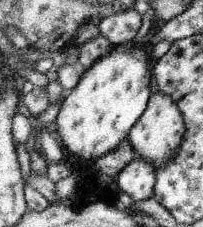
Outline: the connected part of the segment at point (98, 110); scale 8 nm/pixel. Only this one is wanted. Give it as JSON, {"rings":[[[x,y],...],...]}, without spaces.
{"rings":[[[132,39],[114,46],[106,55],[93,61],[91,68],[81,70],[82,75],[78,83],[64,97],[54,127],[67,153],[78,156],[85,161],[94,161],[118,148],[120,141],[126,139],[127,133],[142,117],[151,97],[150,65],[148,65],[148,55],[144,53],[142,44],[142,42],[138,43]]]}

